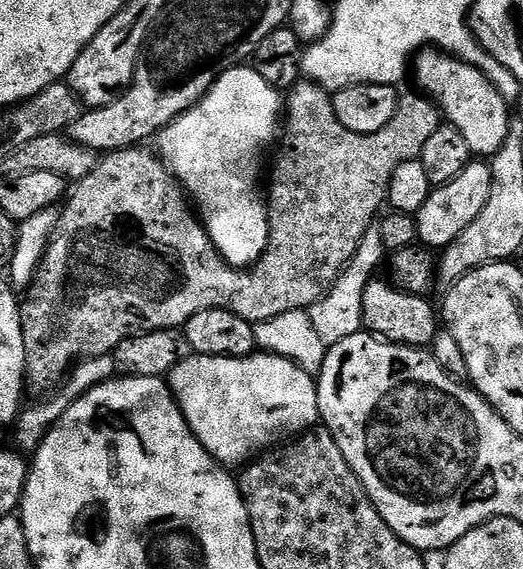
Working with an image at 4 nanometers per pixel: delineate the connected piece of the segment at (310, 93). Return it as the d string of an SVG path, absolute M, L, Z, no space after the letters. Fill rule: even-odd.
M306 80L295 83L285 98L285 125L281 130L283 151L275 158L275 167L271 170L271 194L269 190L265 198L267 219L269 220L267 250L250 268L236 268L229 265L221 257L219 251L211 243L211 237L207 234L207 230L199 221L183 187L176 181L175 175L168 170L166 163L163 162L158 153L152 152L150 154L149 151L143 150L147 148L128 148L113 150L106 156L100 157L97 168L93 168L93 172L89 172L89 176L85 176L80 182L74 183L65 205L62 207L62 209L64 208L63 215L60 213L56 217L55 228L51 231L51 240L47 243L47 250L43 254L43 260L39 263L38 270L35 271L35 279L31 281L30 286L26 287L27 299L25 297L22 299L19 308L21 332L25 338L25 356L27 357L26 385L30 389L32 386L35 390L54 391L64 385L65 375L80 360L107 358L115 351L117 344L121 344L121 340L130 338L132 334L148 334L154 330L180 329L190 318L197 316L197 312L205 312L209 308L228 310L254 324L269 320L273 316L281 316L281 312L307 310L314 305L338 280L339 275L342 274L354 253L357 252L366 229L375 224L380 217L381 211L384 209L382 206L385 206L387 202L387 189L389 188L389 180L393 180L393 172L402 162L416 161L419 153L429 141L429 136L433 136L433 132L437 132L437 128L441 124L438 106L422 93L414 93L404 93L400 97L397 112L393 116L393 120L389 120L389 124L385 124L385 128L372 134L354 134L349 132L349 128L345 128L345 124L341 124L341 120L337 120L337 112L331 103L332 95L328 91Z

